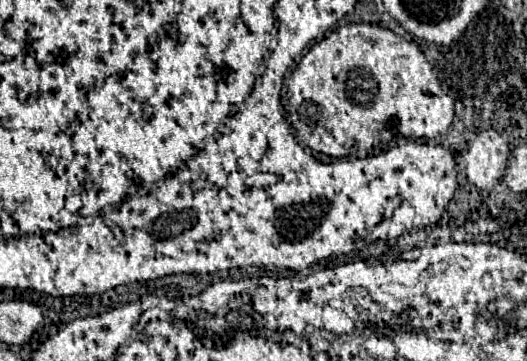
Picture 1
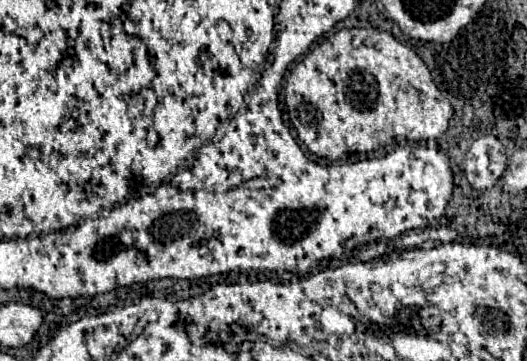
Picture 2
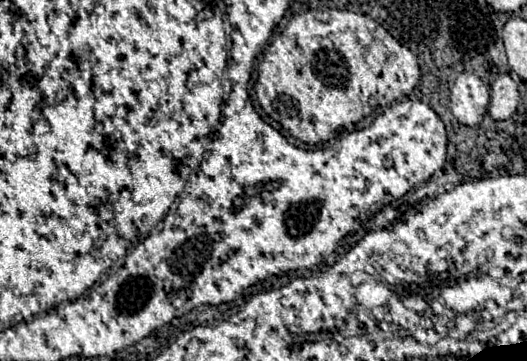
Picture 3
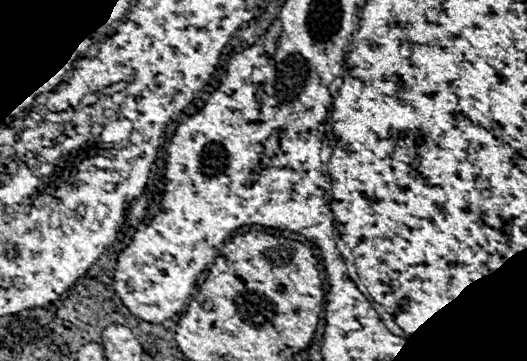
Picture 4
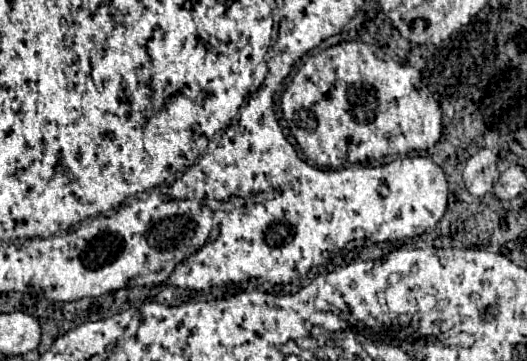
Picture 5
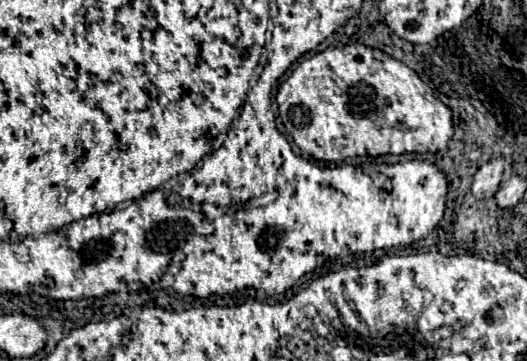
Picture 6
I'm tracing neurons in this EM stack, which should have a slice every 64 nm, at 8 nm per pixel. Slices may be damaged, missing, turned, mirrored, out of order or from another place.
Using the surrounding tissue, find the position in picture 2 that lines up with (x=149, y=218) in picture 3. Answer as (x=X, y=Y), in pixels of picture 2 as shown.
(x=143, y=181)

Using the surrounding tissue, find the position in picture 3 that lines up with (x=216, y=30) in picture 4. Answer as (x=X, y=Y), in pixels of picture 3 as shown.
(x=233, y=336)

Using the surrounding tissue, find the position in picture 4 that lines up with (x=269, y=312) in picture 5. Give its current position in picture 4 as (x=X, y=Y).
(x=164, y=94)

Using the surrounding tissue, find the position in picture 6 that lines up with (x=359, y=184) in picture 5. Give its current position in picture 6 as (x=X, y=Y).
(x=358, y=180)

